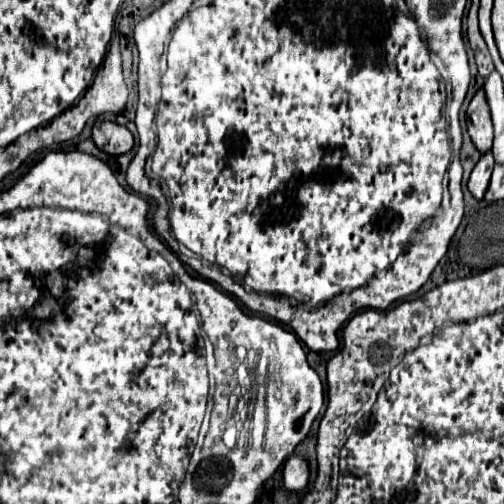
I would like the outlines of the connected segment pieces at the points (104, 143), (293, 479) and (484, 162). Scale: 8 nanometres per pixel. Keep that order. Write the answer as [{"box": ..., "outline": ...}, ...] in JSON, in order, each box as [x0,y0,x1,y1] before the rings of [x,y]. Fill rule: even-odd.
[{"box":[93,121,133,155],"outline":[[[95,121],[93,125],[95,145],[109,155],[123,155],[133,149],[133,135],[127,127],[111,121]]]},{"box":[283,455,309,491],"outline":[[[293,455],[283,469],[283,483],[289,491],[303,491],[309,481],[309,465],[303,457]]]},{"box":[467,153,495,199],"outline":[[[491,153],[481,155],[479,163],[475,165],[475,169],[473,169],[471,177],[469,177],[469,183],[467,183],[469,193],[471,193],[475,199],[483,199],[483,195],[485,195],[485,191],[487,191],[487,187],[489,187],[489,179],[491,179],[493,165],[495,165],[495,161],[493,161],[493,155],[491,155]]]}]

